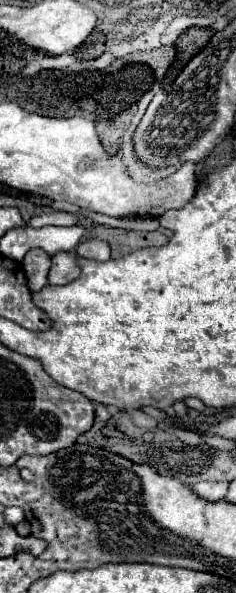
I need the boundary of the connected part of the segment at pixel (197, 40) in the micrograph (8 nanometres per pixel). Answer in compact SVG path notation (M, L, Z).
M190 27L186 33L182 33L176 39L176 43L174 43L174 47L176 47L176 59L174 59L172 67L170 67L170 75L172 77L178 75L178 71L182 71L184 65L206 45L208 37L212 37L212 31L200 29L200 27L196 27L196 29Z

